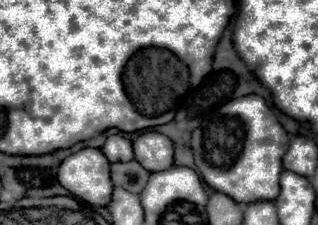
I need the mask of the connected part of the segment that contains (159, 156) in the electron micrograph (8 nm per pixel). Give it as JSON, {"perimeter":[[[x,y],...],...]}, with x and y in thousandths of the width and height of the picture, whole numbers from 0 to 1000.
{"perimeter":[[[453,582],[421,627],[421,707],[459,760],[522,760],[547,724],[547,636],[491,582]]]}

